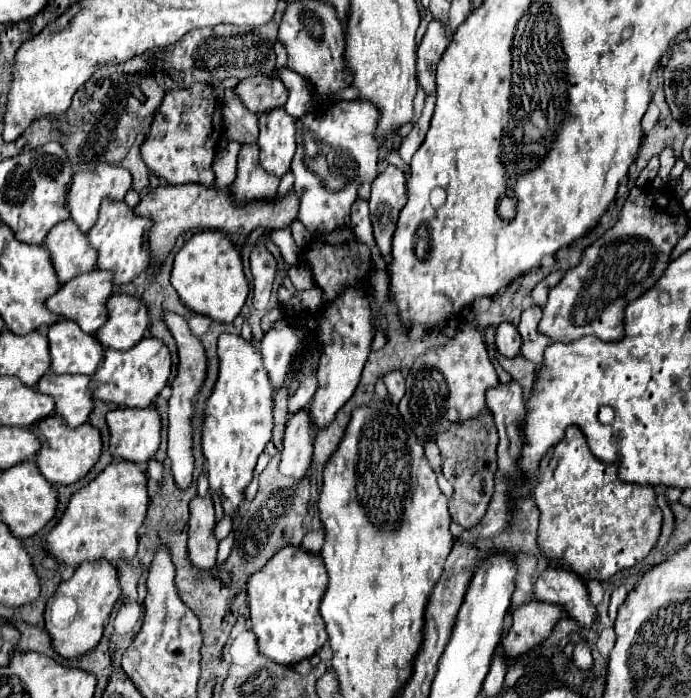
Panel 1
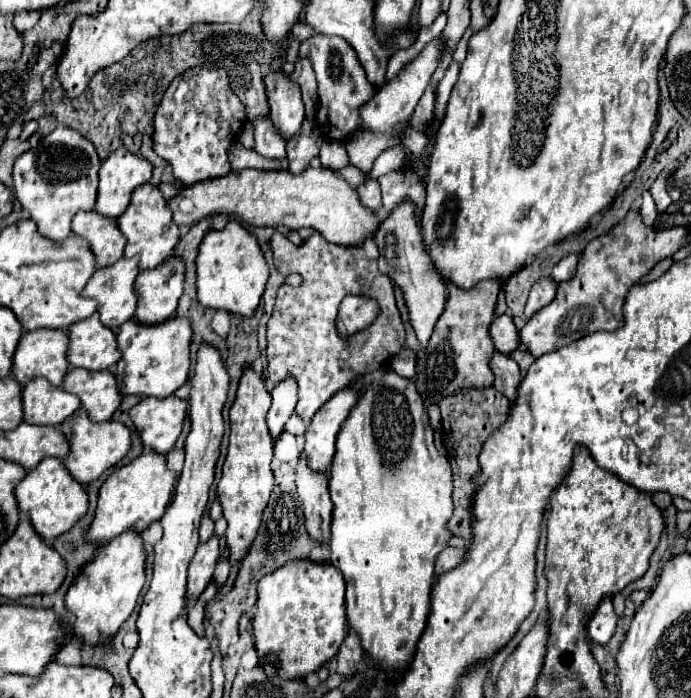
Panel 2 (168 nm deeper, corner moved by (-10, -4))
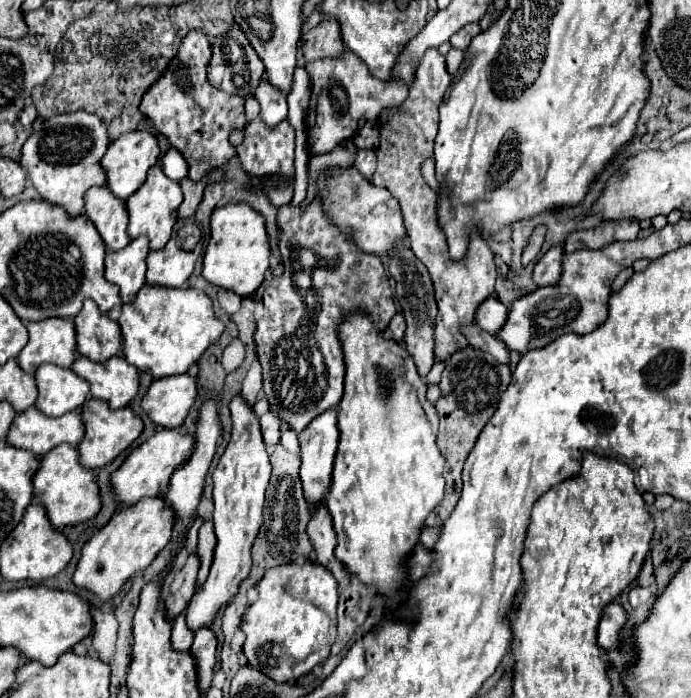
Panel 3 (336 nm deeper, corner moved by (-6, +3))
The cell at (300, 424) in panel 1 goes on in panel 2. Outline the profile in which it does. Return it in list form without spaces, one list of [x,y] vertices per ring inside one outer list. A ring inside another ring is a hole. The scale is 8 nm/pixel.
[[[302,453],[296,467],[296,487],[304,505],[306,529],[310,537],[320,543],[330,539],[330,519],[332,519],[332,501],[328,493],[328,475],[326,471],[314,471],[308,467],[306,455]]]

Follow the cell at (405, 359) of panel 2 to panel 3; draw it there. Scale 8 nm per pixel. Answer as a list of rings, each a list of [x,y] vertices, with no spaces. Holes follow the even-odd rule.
[[[398,312],[398,314],[390,320],[390,324],[388,324],[388,328],[386,328],[386,336],[402,342],[404,330],[406,330],[406,320],[404,320],[404,316]]]

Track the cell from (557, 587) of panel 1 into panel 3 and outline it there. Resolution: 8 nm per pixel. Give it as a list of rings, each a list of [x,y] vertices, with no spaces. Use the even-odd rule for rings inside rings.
[[[608,604],[598,624],[598,644],[606,650],[618,650],[622,644],[622,628],[628,616],[620,604]]]

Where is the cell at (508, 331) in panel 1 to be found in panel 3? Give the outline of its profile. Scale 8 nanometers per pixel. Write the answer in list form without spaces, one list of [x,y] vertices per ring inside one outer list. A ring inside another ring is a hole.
[[[488,296],[476,310],[476,322],[480,324],[482,330],[490,332],[490,334],[496,334],[498,328],[502,328],[502,324],[506,322],[506,314],[508,314],[508,308],[496,300],[494,296]]]

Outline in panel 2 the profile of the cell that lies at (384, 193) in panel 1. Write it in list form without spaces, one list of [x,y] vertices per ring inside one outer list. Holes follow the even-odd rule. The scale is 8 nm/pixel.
[[[410,199],[398,203],[394,211],[378,225],[374,241],[378,243],[380,251],[380,271],[384,275],[390,275],[390,279],[404,291],[406,305],[410,311],[410,323],[416,331],[418,341],[422,343],[422,347],[426,347],[438,317],[444,313],[448,289],[446,283],[436,275],[430,259],[426,259],[426,251],[422,251],[420,227],[414,215],[414,203]]]

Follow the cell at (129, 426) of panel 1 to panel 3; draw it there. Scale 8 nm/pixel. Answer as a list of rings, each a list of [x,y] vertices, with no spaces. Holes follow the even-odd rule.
[[[174,374],[152,382],[142,408],[158,428],[180,428],[196,396],[198,380],[190,374]]]

